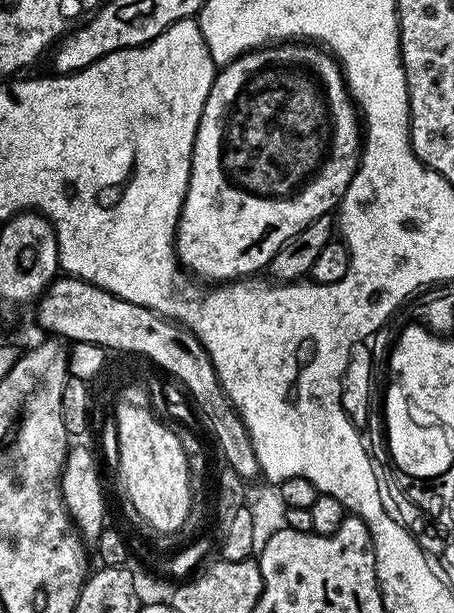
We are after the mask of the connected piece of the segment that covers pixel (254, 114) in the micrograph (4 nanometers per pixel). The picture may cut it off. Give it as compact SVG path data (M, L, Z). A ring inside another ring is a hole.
M281 42L271 45L267 48L258 48L255 52L245 52L243 56L239 56L237 60L230 64L223 65L216 73L216 80L212 84L210 94L206 98L206 106L202 110L202 118L200 125L196 131L196 141L194 142L194 150L192 151L192 177L188 183L188 193L184 199L184 206L180 211L180 225L177 228L176 235L176 254L185 269L189 273L197 272L200 276L205 276L206 279L212 280L208 282L231 282L241 278L252 278L257 274L263 273L267 269L268 264L274 258L274 254L278 254L278 250L282 250L282 246L286 246L286 242L290 242L290 238L294 238L294 234L298 234L298 230L306 230L306 226L310 226L310 222L314 222L314 218L322 218L329 215L344 199L346 190L350 186L350 182L356 173L356 167L360 165L360 153L362 151L362 120L358 115L358 109L349 93L348 85L344 83L343 75L328 76L328 60L330 56L323 47L317 46L312 42Z

